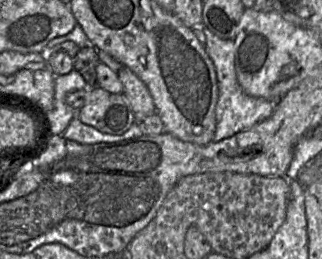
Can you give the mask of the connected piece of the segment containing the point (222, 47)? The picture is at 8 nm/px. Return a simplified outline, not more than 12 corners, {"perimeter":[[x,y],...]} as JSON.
{"perimeter":[[234,41],[206,51],[219,87],[213,142],[270,117],[277,101],[252,97],[236,76]]}

